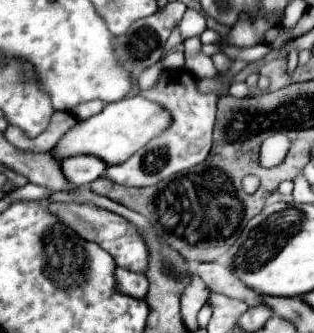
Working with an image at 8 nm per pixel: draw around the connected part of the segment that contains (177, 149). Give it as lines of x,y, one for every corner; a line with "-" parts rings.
185,69
163,71
159,81
151,89
141,91
139,95
165,107
165,111
169,111
171,119
175,119
175,121
161,135
151,139
141,151
131,155
125,163
107,167
105,175
119,185
147,187
147,185
157,185
159,181
163,181
179,171
185,171
193,165
203,163
211,149
211,135
213,135
219,97
215,93
201,93
199,79

